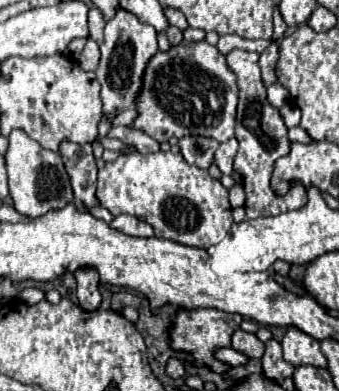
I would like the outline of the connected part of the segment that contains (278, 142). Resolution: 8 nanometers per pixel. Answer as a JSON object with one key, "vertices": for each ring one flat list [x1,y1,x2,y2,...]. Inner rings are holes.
{"vertices":[[231,50,227,56,229,68,239,76,239,106,237,106,237,126,235,126,235,138,239,140,239,150,235,156,235,172,243,178,243,188,247,194,245,200,245,212,249,220,261,218,261,216,275,216,287,210,297,210,307,202,307,190,297,184,289,190,287,196,277,196,269,188,271,170,277,158,285,156,289,152,289,138,287,128,279,116,279,110,269,106,267,92,261,80,259,72,259,54,257,52,245,52,245,50]]}

